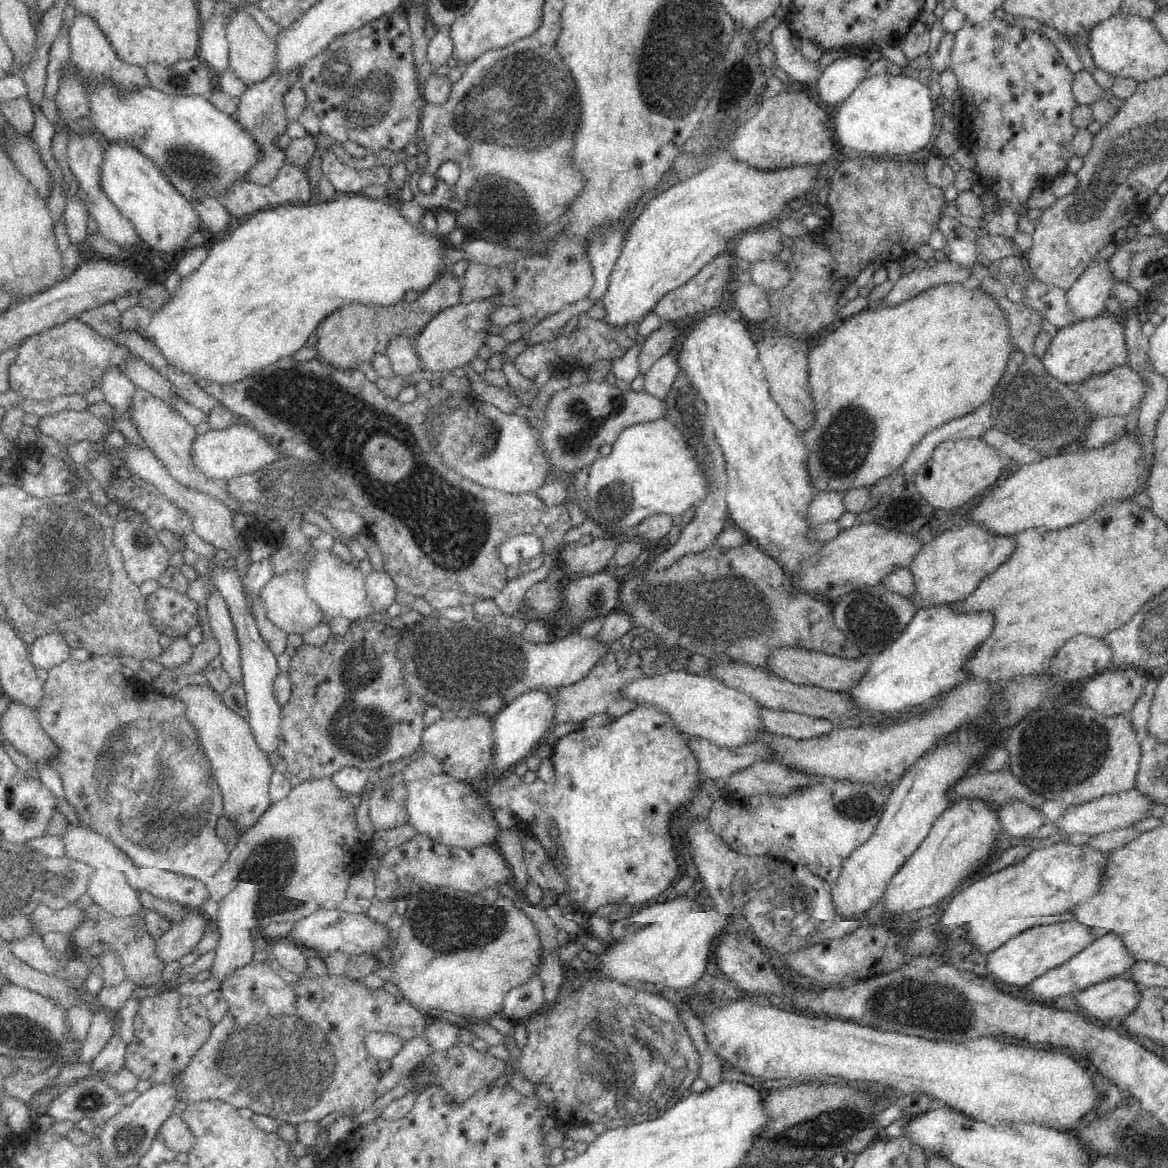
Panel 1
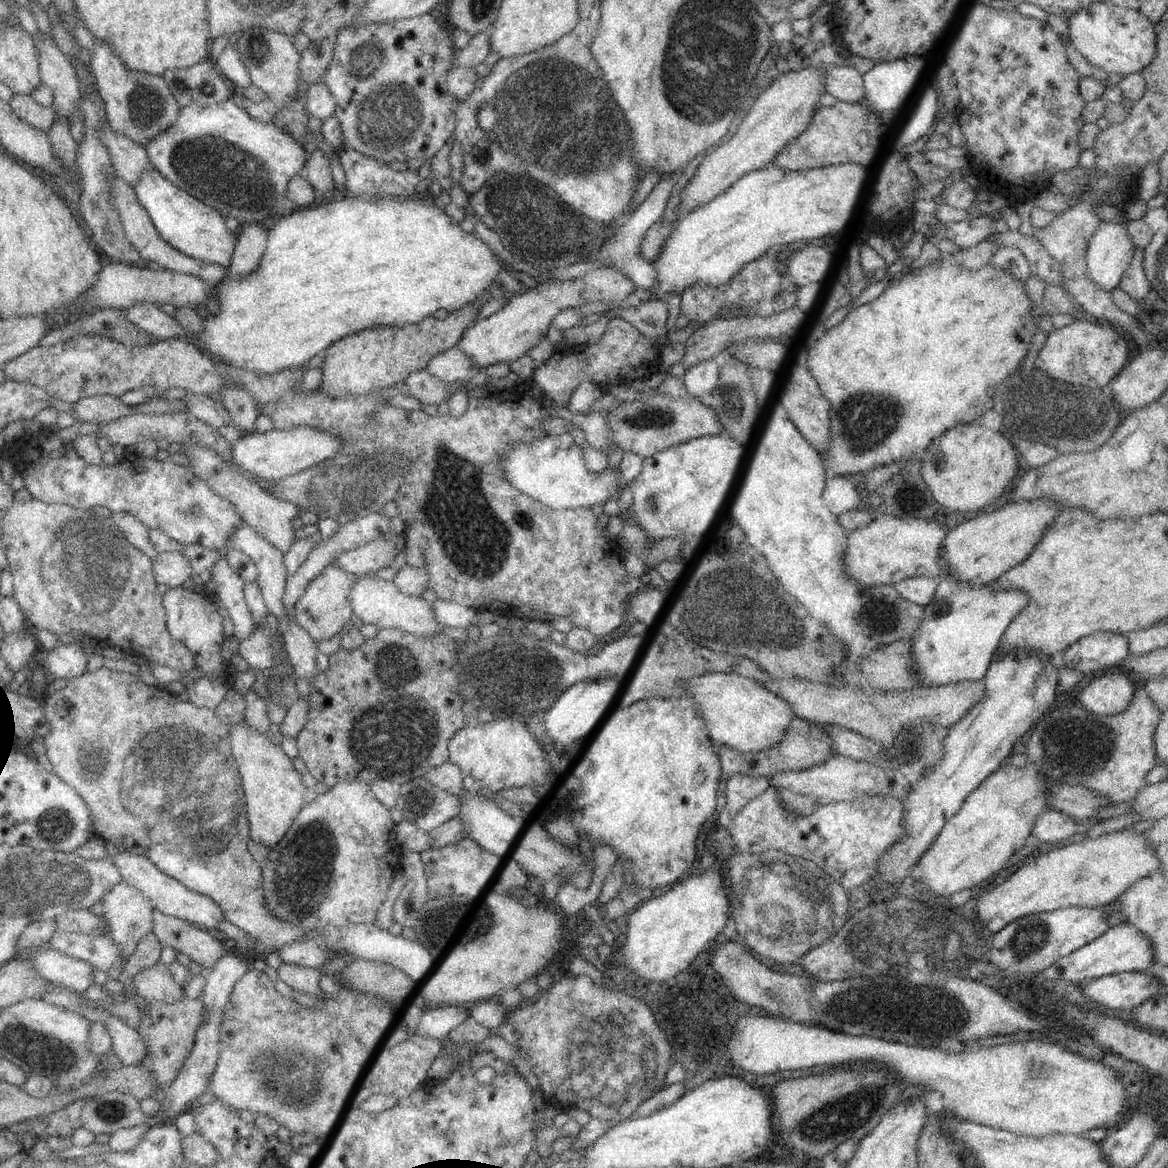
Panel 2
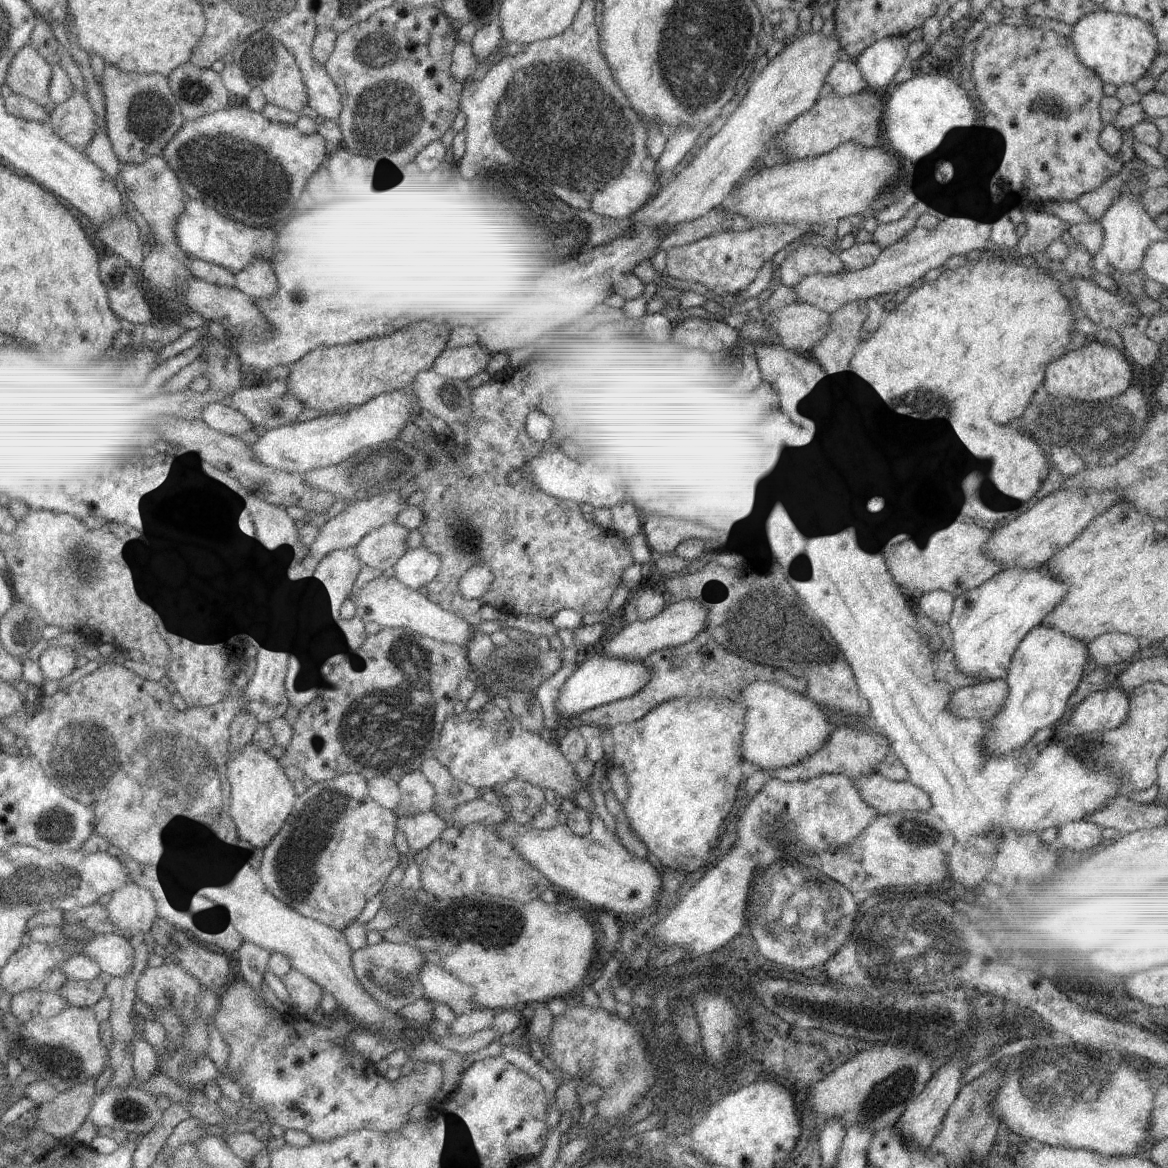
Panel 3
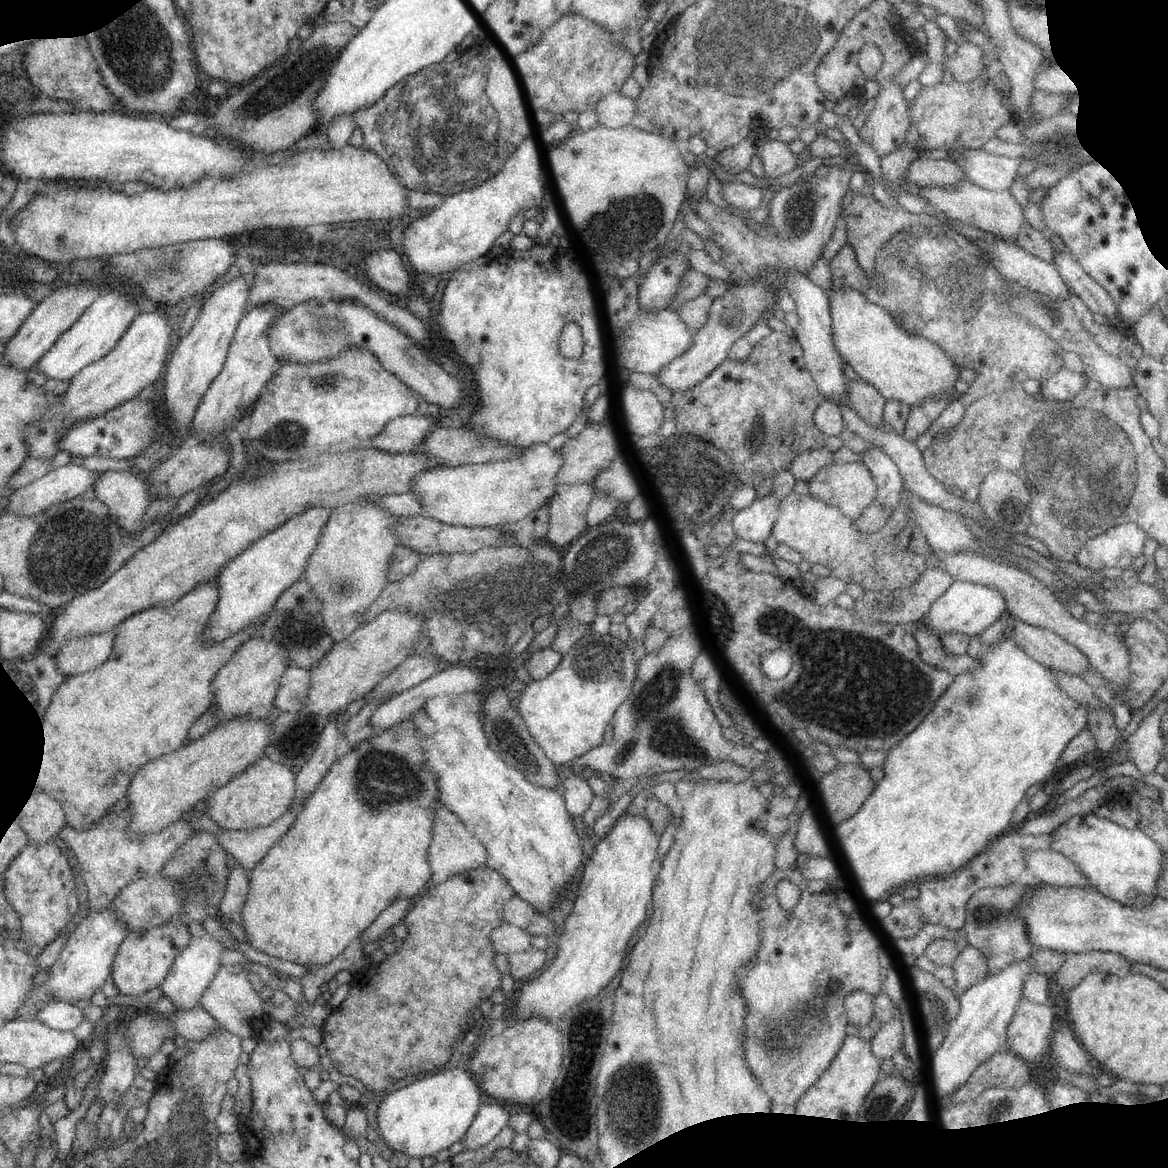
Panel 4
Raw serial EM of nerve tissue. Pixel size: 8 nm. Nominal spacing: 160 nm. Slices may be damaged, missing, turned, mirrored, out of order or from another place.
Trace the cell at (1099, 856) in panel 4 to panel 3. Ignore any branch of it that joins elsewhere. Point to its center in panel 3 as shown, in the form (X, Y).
(202, 233)

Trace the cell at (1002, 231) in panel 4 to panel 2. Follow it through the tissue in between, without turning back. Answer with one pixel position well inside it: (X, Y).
(173, 899)

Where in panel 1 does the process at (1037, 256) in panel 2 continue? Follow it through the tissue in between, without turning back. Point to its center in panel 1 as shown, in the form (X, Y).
(990, 247)

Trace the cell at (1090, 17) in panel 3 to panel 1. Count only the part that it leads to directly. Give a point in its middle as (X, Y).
(1128, 47)

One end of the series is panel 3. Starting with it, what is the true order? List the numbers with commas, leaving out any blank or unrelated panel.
3, 2, 1, 4

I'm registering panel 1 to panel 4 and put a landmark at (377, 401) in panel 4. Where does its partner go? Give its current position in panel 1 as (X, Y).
(733, 814)

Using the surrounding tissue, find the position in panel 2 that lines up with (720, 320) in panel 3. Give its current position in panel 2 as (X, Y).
(738, 330)

